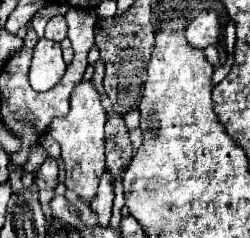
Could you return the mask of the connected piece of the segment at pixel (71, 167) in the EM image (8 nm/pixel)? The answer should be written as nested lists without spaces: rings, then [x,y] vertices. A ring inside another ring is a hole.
[[[80,81],[70,97],[70,113],[62,119],[54,119],[48,127],[48,135],[52,135],[60,149],[64,159],[64,185],[72,191],[76,191],[86,203],[94,199],[94,189],[98,189],[98,181],[104,173],[104,123],[106,123],[106,111],[100,103],[100,95],[92,81]]]

